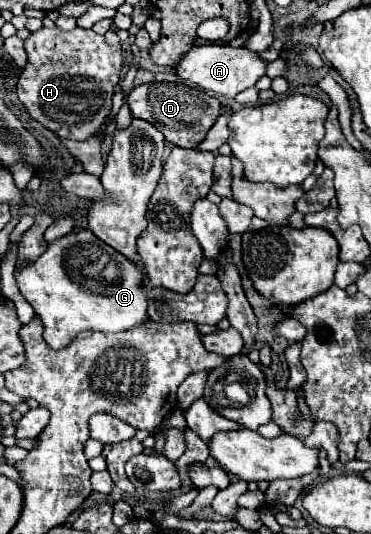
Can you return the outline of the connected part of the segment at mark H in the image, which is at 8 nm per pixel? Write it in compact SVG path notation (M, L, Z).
M43 27L25 41L25 49L29 61L19 75L17 95L29 115L61 139L85 141L97 133L111 111L111 97L123 65L123 49L117 33L107 31L105 35L97 35L93 29L83 27L71 31Z

